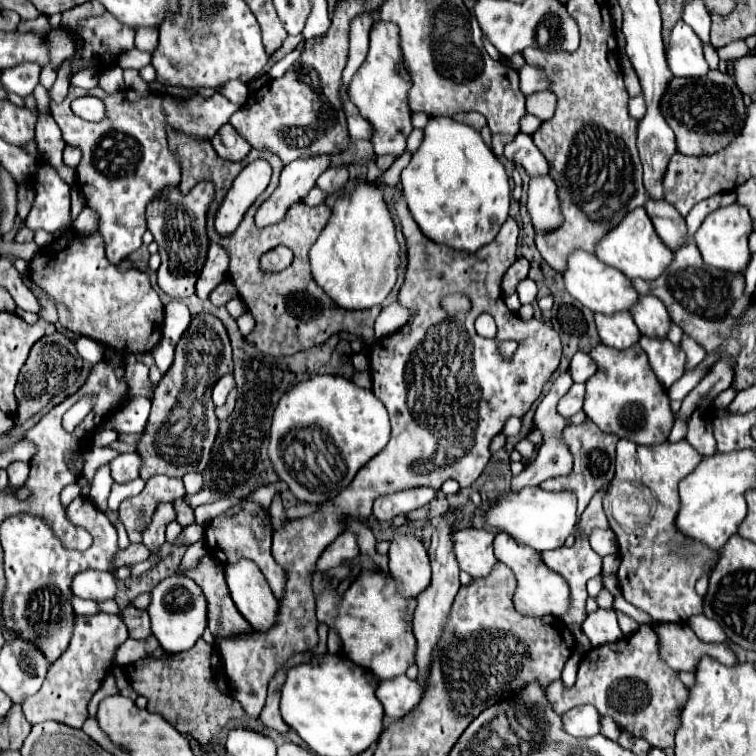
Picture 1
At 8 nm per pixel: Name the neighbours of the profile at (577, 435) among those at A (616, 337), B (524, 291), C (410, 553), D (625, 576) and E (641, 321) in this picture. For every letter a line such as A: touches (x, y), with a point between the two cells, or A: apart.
A: apart
B: apart
C: apart
D: touches (614, 459)
E: apart

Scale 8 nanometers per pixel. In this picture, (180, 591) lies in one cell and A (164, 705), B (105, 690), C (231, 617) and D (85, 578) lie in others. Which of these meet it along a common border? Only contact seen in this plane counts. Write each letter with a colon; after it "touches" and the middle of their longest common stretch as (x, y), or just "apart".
A: touches (186, 649)
B: apart
C: touches (203, 595)
D: apart

